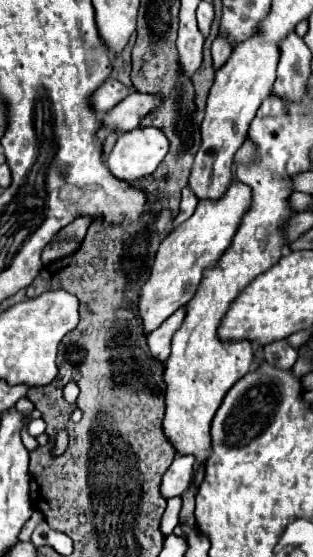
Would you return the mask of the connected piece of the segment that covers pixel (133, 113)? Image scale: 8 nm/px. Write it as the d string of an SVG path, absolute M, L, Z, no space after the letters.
M131 92L125 100L121 100L105 118L103 126L109 126L113 130L129 132L133 128L139 128L141 120L155 110L155 104L161 104L163 96L155 94L141 94L141 92Z

